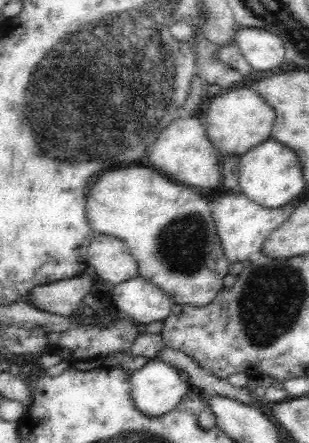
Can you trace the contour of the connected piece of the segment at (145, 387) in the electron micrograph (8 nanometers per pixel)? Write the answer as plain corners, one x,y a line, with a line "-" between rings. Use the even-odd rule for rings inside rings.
150,359
140,369
130,372
130,393
133,403
142,414
158,417
172,411
178,405
188,389
192,389
190,382
182,381
179,372
177,368
160,359

